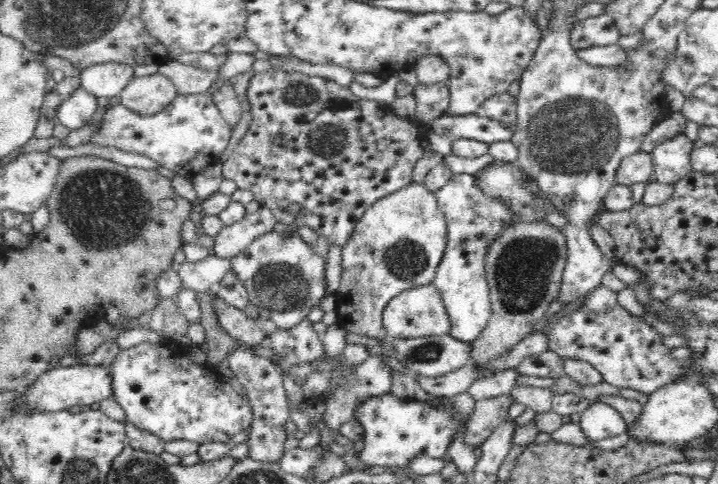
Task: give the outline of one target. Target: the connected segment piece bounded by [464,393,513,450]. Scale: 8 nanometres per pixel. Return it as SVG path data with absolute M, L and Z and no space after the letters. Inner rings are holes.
M506 393L496 398L478 401L466 424L466 445L472 450L476 446L480 447L502 422L511 420L508 410L512 403L512 397Z

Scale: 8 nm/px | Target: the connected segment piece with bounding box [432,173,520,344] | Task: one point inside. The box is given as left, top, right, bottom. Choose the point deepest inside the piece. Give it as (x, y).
(473, 219)

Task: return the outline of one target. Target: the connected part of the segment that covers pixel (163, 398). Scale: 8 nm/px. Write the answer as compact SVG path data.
M174 341L140 343L120 352L110 371L113 396L125 410L126 421L166 442L228 442L234 434L250 429L253 408L249 399L236 393L216 367L207 362L196 365L189 356L190 349Z

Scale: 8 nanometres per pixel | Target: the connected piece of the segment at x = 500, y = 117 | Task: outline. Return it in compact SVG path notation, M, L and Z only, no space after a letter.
M509 91L502 92L488 98L475 114L497 120L513 132L517 126L517 101Z

